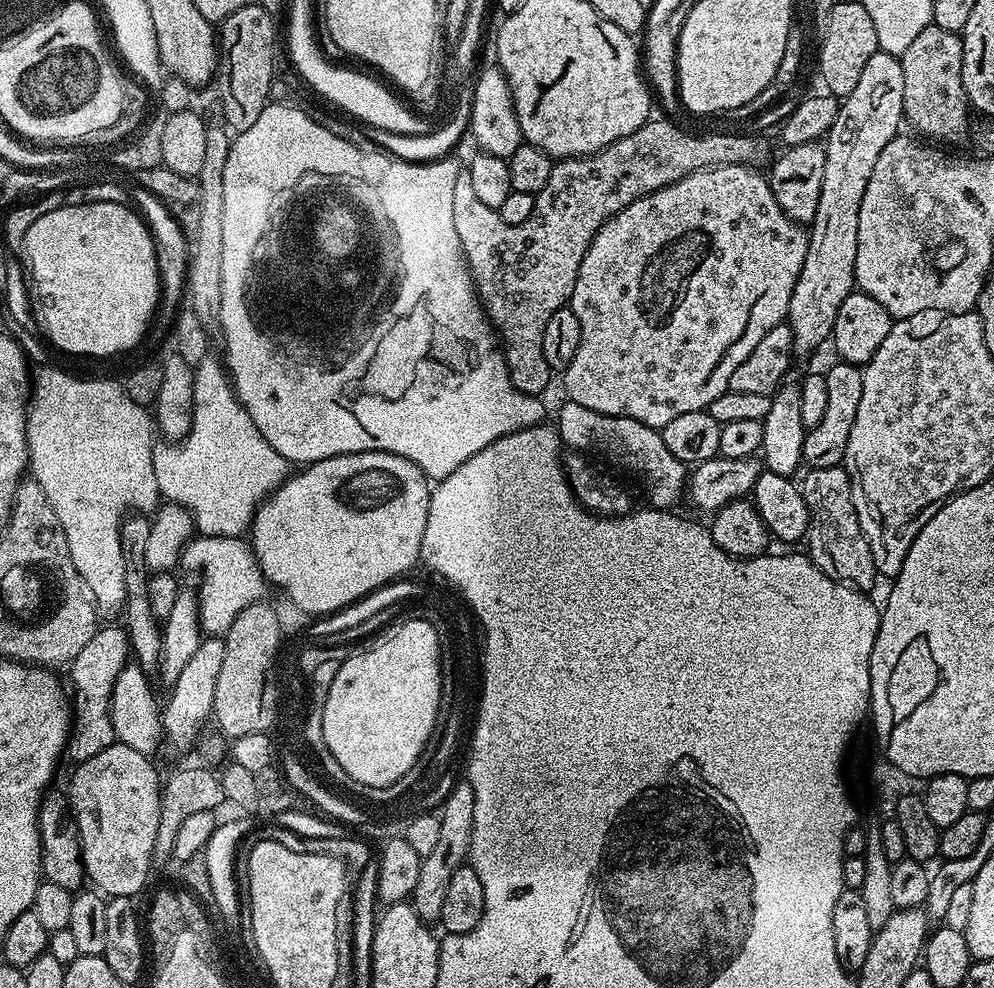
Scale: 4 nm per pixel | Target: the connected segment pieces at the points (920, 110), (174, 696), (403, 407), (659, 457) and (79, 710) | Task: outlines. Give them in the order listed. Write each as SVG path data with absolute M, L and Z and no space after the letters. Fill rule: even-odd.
M931 23L898 57L902 66L902 78L906 82L902 94L904 118L909 125L912 123L921 132L921 137L948 145L958 143L967 132L969 135L970 105L966 90L962 86L963 53L964 41L957 33L942 30L937 24Z
M220 638L201 639L198 650L194 650L190 662L178 674L178 682L171 685L168 696L168 705L163 705L163 735L167 743L172 743L178 751L184 752L192 743L197 743L196 734L200 726L209 723L214 706L214 686L218 686L218 673L222 670L222 654L224 653L224 641Z
M268 103L258 114L258 122L250 126L250 130L239 133L231 141L229 158L226 159L225 174L223 175L222 195L222 276L221 276L221 314L219 331L224 331L224 348L228 351L226 368L236 391L236 399L243 404L248 416L258 426L262 438L282 454L293 465L307 466L319 460L329 460L335 456L345 456L347 452L389 452L395 456L404 456L410 462L420 467L421 472L429 481L439 482L445 480L462 462L474 458L478 450L486 450L498 438L517 432L520 428L533 428L541 423L544 417L544 404L540 396L527 396L519 392L510 382L508 367L504 361L503 351L498 347L498 336L488 319L487 312L480 302L476 284L472 280L472 271L468 268L468 260L464 256L462 246L458 242L458 230L454 230L454 182L461 172L461 165L456 165L452 158L444 158L439 162L413 162L410 160L397 160L383 150L360 150L358 146L351 145L343 138L338 138L325 126L307 117L300 106L291 108L291 103Z
M565 399L564 405L560 408L560 413L556 416L554 427L560 433L560 442L565 449L571 450L576 454L587 453L587 448L593 444L610 463L616 468L621 468L624 472L629 472L634 479L640 480L640 484L644 487L644 492L648 495L647 503L651 507L661 510L671 509L672 504L676 504L686 492L686 465L678 458L674 458L674 454L670 454L670 450L666 450L666 442L662 442L659 431L657 429L646 426L642 422L638 422L629 416L607 416L606 414L598 414L598 410L589 410L586 406L578 406L578 402Z
M104 626L97 627L94 638L90 638L90 642L86 642L86 646L82 646L82 650L78 650L78 654L72 660L70 667L67 669L68 676L72 679L72 692L70 688L70 711L72 713L72 731L68 733L68 746L66 749L67 759L72 759L72 762L79 762L81 760L89 760L94 758L94 754L102 754L104 748L109 748L111 744L117 743L114 732L114 726L111 724L111 710L109 708L109 696L112 695L114 690L115 679L118 678L119 672L126 665L126 661L130 656L129 638L128 633L123 627L119 628L104 628Z

